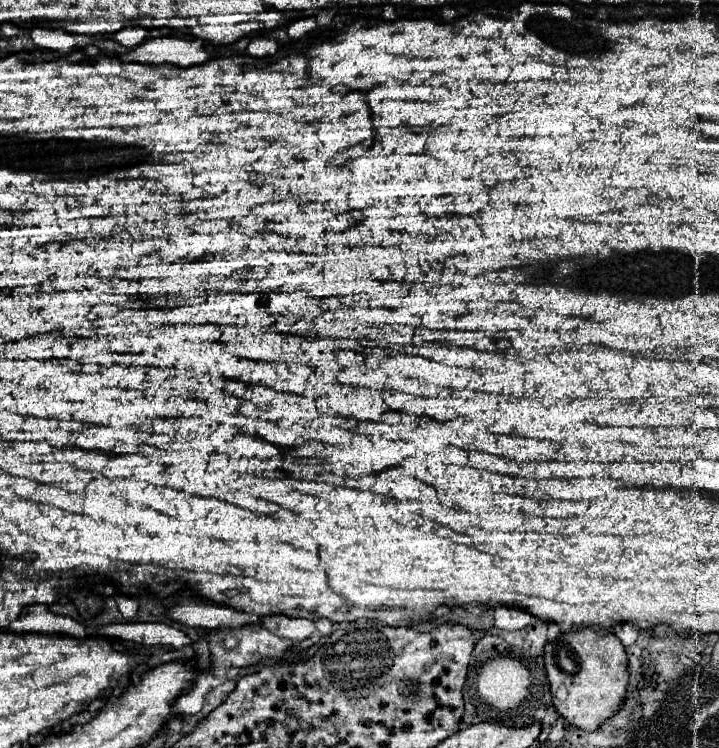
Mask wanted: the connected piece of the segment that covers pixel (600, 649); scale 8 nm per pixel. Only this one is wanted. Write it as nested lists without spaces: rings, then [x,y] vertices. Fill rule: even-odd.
[[[585,628],[559,636],[555,642],[545,646],[545,670],[557,714],[567,724],[585,732],[597,730],[603,720],[615,716],[625,702],[629,684],[627,654],[613,632],[601,634],[593,628]]]

